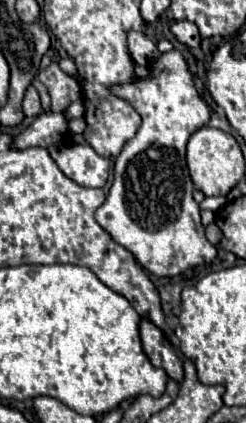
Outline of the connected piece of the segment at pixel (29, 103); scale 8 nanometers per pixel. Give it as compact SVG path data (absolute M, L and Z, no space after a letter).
M30 86L30 88L26 90L26 96L24 96L24 102L22 102L22 108L24 108L24 114L30 116L30 118L34 118L34 116L38 116L38 114L42 112L40 96L38 96L38 92L36 92L34 86Z

